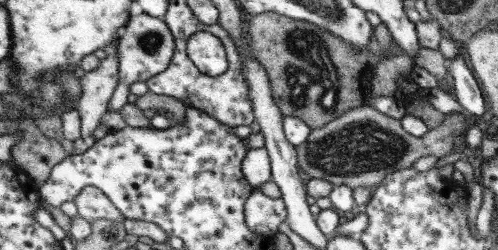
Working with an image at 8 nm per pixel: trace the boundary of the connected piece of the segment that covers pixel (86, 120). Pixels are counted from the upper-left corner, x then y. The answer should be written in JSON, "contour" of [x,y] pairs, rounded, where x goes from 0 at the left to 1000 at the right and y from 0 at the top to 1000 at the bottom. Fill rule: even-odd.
{"contour":[[[235,160],[223,164],[211,192],[213,224],[201,236],[193,276],[163,292],[163,364],[149,432],[161,460],[161,544],[183,572],[183,528],[195,508],[199,472],[211,452],[215,408],[235,340]]]}

